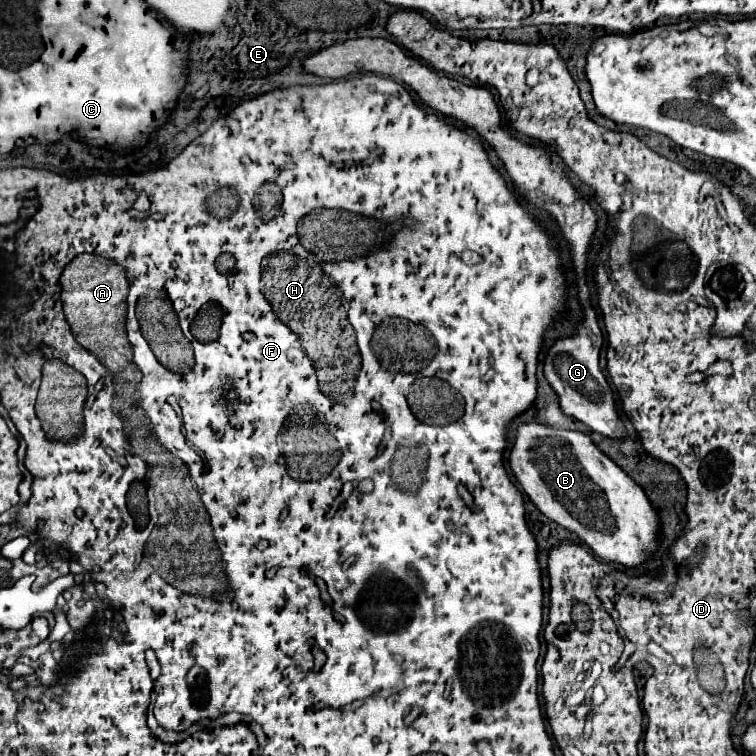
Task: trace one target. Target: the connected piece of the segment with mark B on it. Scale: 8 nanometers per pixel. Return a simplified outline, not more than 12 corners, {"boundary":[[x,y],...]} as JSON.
{"boundary":[[521,422],[509,466],[605,562],[655,552],[659,518],[587,434]]}

